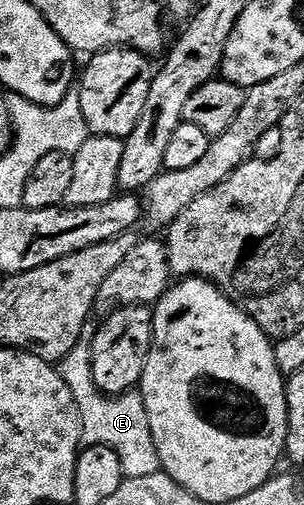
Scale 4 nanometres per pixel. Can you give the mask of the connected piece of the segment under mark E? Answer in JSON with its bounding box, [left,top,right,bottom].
[61,339,160,479]

